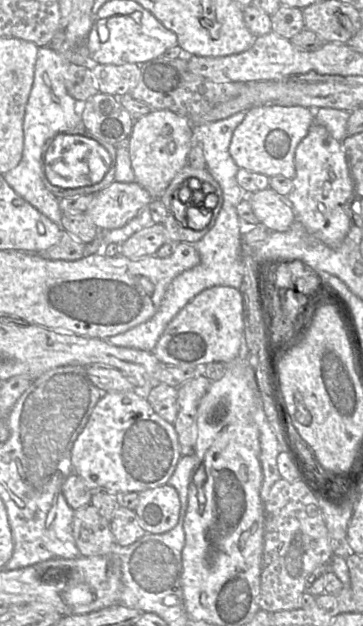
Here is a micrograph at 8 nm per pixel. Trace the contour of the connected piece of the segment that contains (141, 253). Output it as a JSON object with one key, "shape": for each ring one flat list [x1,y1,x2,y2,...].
{"shape":[[153,224,133,234,119,246,119,254,128,259,155,256,157,250,166,242,163,224]]}

